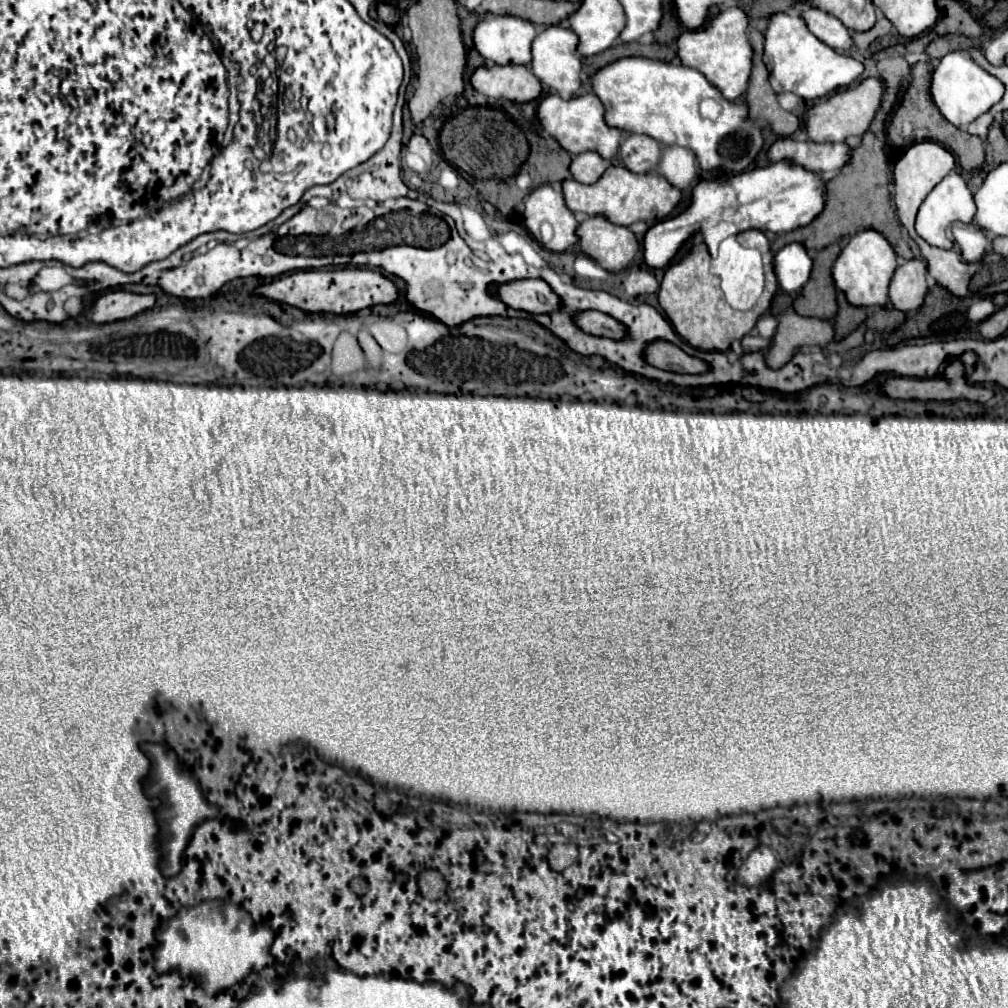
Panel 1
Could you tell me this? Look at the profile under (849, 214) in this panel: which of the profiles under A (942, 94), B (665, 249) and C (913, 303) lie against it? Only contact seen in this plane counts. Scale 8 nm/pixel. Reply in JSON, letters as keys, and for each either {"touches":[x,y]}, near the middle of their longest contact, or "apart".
{"A":"apart","B":{"touches":[814,218]},"C":{"touches":[908,259]}}

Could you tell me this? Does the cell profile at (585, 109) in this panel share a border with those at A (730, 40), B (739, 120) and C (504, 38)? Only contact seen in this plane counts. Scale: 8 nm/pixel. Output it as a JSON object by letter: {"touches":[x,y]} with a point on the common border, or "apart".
{"A":"apart","B":{"touches":[603,112]},"C":"apart"}

